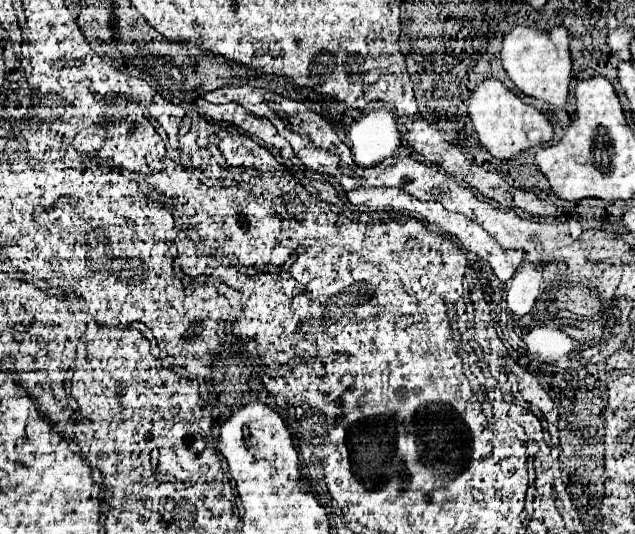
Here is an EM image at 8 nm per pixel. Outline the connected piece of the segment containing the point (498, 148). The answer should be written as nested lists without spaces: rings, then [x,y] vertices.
[[[485,79],[477,85],[475,93],[469,97],[469,117],[473,121],[481,145],[493,157],[503,161],[511,161],[519,153],[535,145],[545,145],[553,139],[553,127],[549,119],[537,109],[533,109],[531,105],[525,105],[501,81],[495,79]]]

